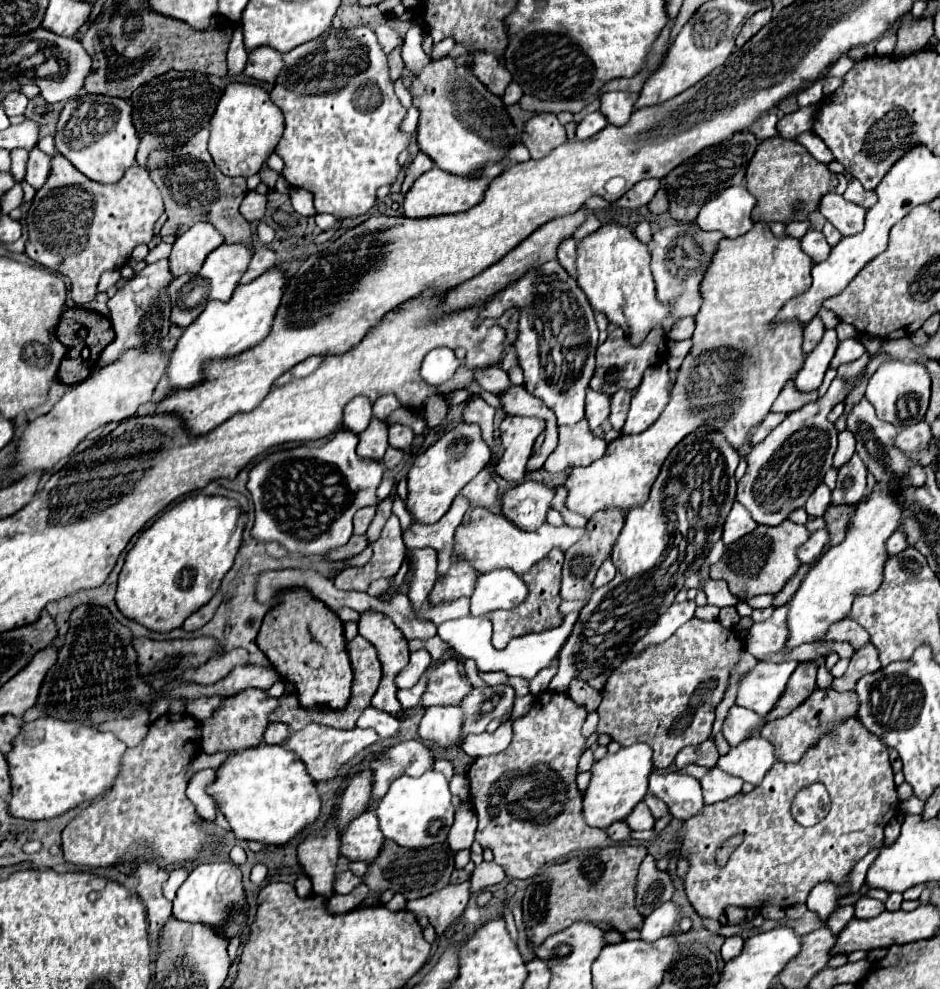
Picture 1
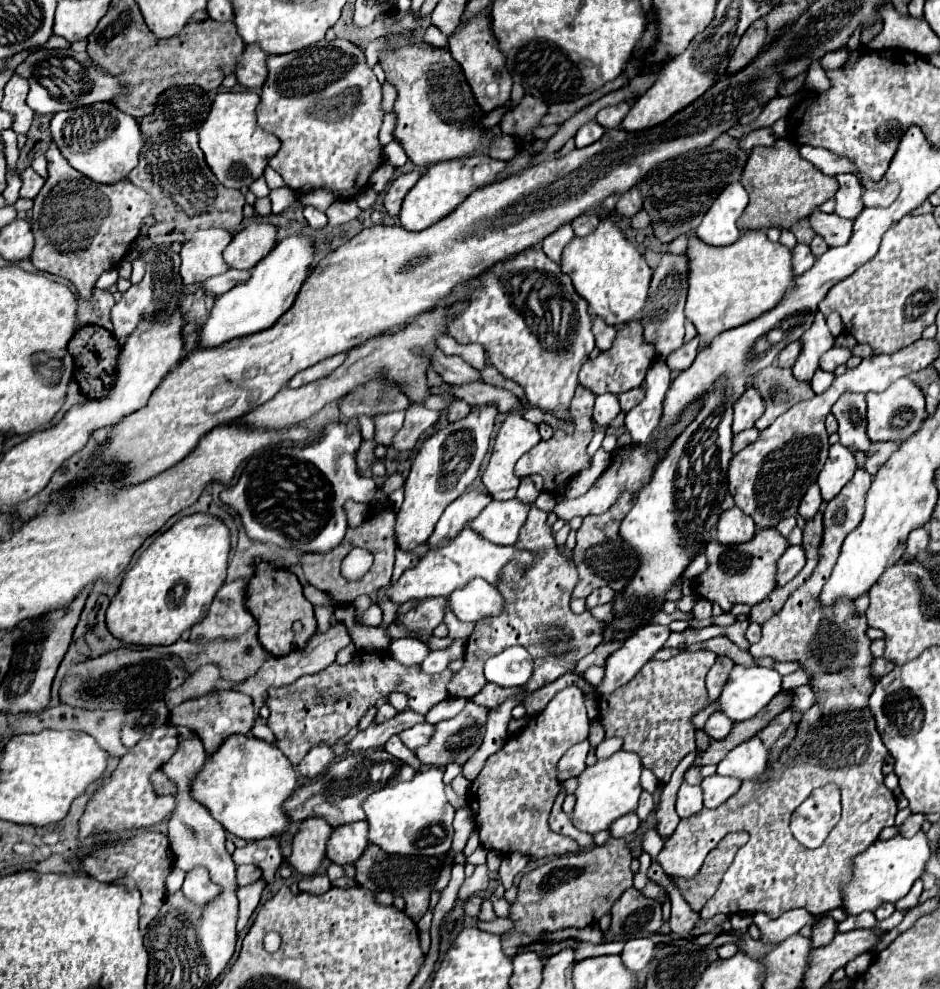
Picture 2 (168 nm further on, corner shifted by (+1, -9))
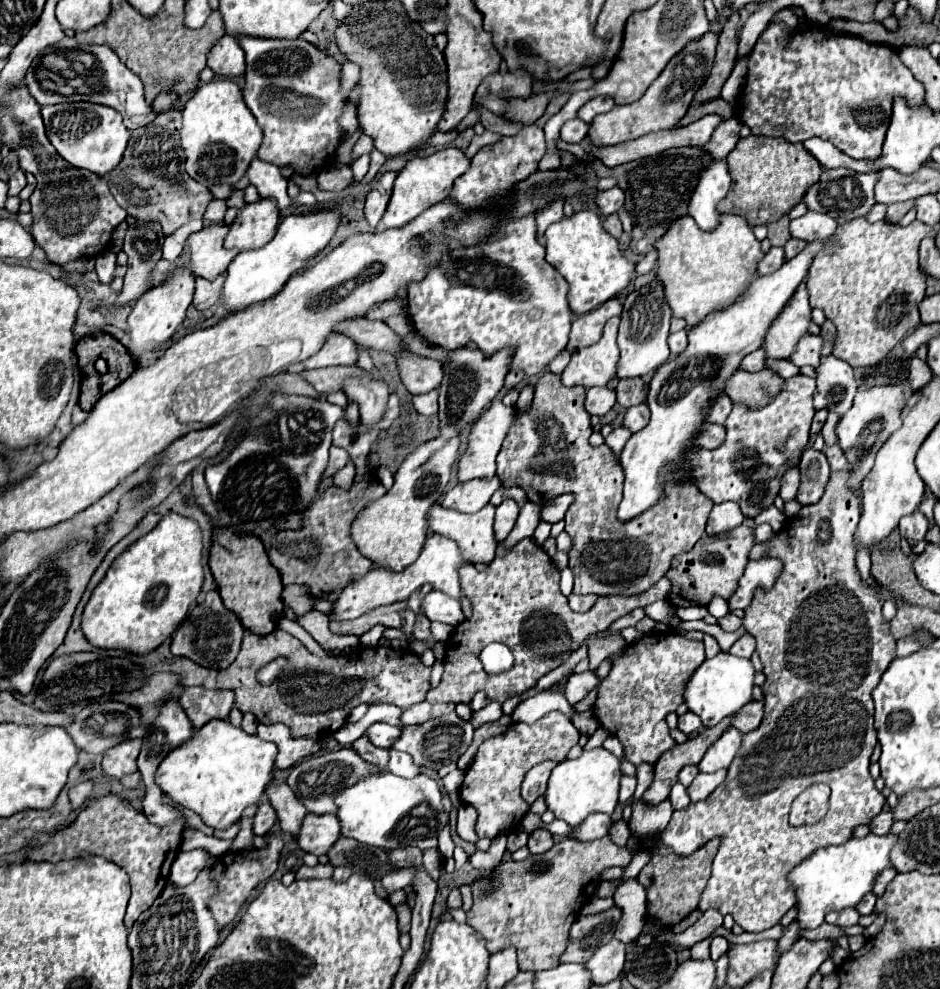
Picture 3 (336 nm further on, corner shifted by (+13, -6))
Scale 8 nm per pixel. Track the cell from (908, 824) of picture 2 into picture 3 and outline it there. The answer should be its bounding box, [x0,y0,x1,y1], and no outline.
[870,812,894,834]

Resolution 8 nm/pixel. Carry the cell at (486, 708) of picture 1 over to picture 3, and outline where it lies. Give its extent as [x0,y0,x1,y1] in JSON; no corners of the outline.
[392,712,474,770]

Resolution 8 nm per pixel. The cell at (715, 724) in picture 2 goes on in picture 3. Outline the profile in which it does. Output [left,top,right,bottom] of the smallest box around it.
[678,712,704,734]

